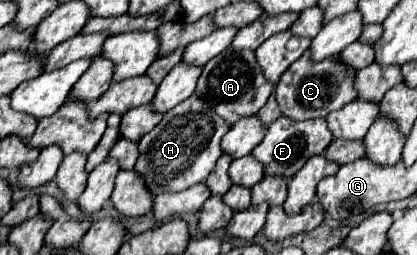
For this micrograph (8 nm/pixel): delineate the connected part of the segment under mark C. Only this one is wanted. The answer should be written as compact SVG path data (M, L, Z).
M310 50L302 54L302 58L282 74L276 86L276 100L284 116L292 120L310 120L310 118L326 118L332 110L342 108L344 104L356 100L354 94L354 68L346 66L340 60L340 54L334 54L322 62L314 62L310 58Z

